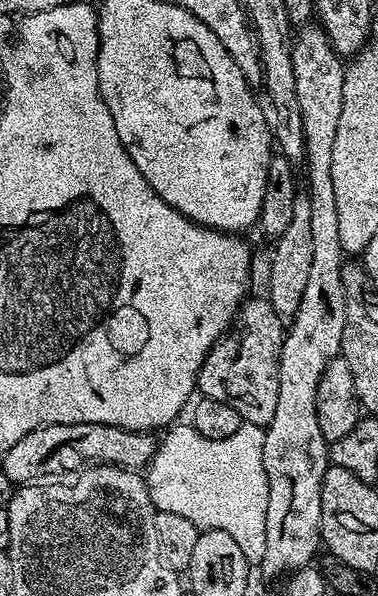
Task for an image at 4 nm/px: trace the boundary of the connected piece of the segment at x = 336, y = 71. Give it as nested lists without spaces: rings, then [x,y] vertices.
[[[310,23],[298,32],[292,38],[291,63],[294,64],[295,75],[295,92],[298,95],[299,108],[302,112],[303,119],[303,135],[305,136],[306,155],[304,168],[309,168],[309,186],[307,192],[311,199],[311,272],[307,278],[307,288],[303,291],[303,299],[299,302],[299,311],[295,313],[288,322],[287,332],[285,334],[285,342],[281,348],[279,355],[279,404],[275,406],[275,415],[271,419],[271,423],[265,429],[265,438],[263,439],[263,467],[267,475],[267,551],[265,557],[259,566],[260,572],[263,571],[269,577],[277,577],[280,573],[289,575],[296,569],[308,566],[313,561],[312,557],[316,555],[317,548],[322,548],[321,540],[321,488],[323,487],[323,475],[329,470],[331,458],[329,458],[330,442],[323,439],[323,435],[319,431],[319,415],[315,411],[315,395],[319,387],[319,379],[323,375],[323,371],[327,371],[327,363],[331,363],[331,359],[341,356],[341,340],[343,339],[343,327],[345,326],[345,288],[343,287],[343,279],[341,278],[341,266],[343,264],[343,250],[341,248],[341,240],[339,239],[339,211],[335,207],[335,185],[331,179],[331,155],[335,147],[335,131],[339,131],[339,115],[343,115],[343,87],[345,86],[346,66],[342,63],[339,55],[333,49],[329,37],[325,34],[324,29],[316,24]]]

